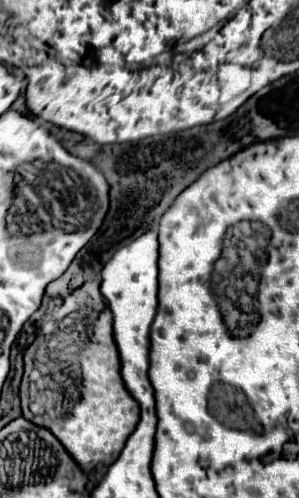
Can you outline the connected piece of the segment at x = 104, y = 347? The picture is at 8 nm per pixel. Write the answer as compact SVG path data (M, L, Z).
M88 281L82 287L74 289L64 299L64 303L54 309L52 317L40 327L36 341L24 353L20 399L22 415L32 423L50 429L68 449L74 461L78 461L88 473L98 465L112 465L118 459L128 435L134 431L140 419L140 407L138 401L128 393L120 375L120 355L112 331L112 313L100 293L100 281Z

